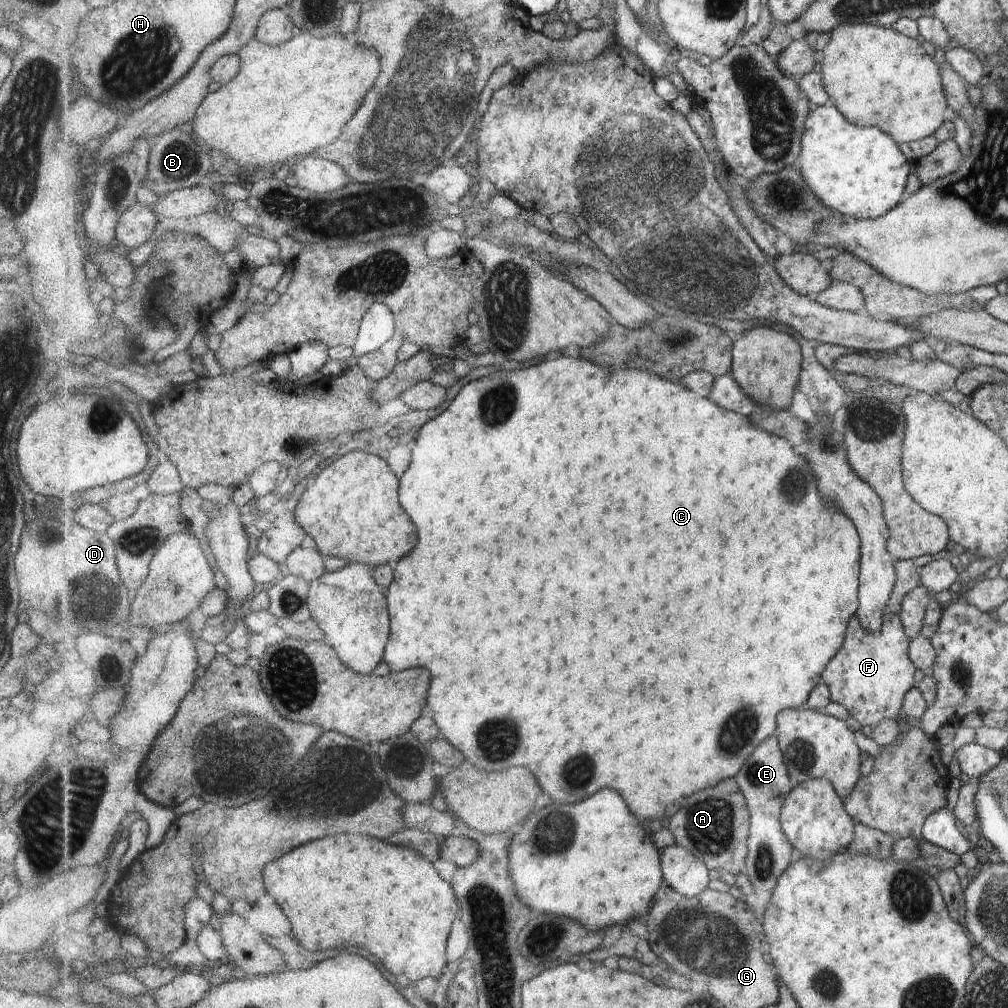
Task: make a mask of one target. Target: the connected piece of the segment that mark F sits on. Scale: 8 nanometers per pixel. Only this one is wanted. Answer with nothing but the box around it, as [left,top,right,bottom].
[823,611,916,729]

